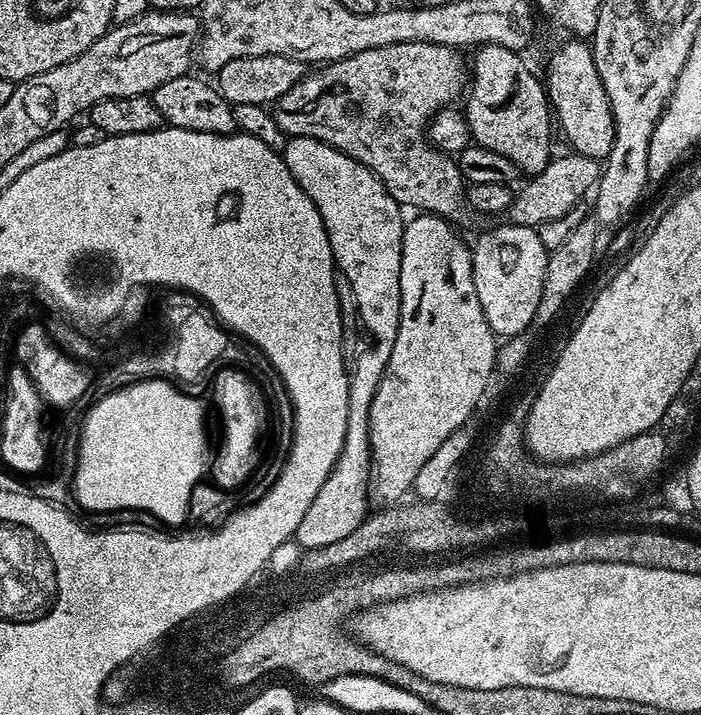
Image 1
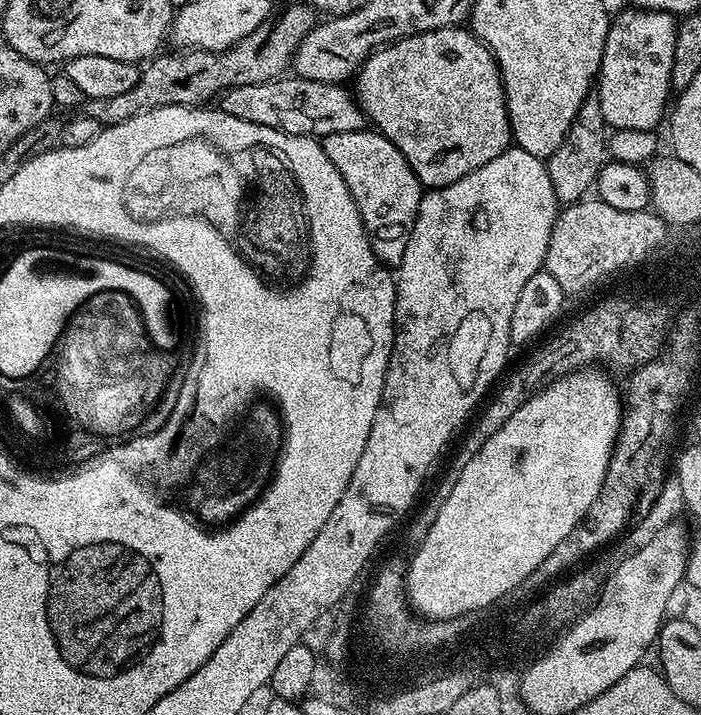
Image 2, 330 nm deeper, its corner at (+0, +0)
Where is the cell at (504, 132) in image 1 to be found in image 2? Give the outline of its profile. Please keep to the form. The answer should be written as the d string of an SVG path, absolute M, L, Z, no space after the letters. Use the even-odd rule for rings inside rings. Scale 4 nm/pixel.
M467 27L430 30L377 48L364 59L355 84L355 95L371 127L392 141L425 189L450 186L458 178L466 178L513 143L500 68L492 51Z

